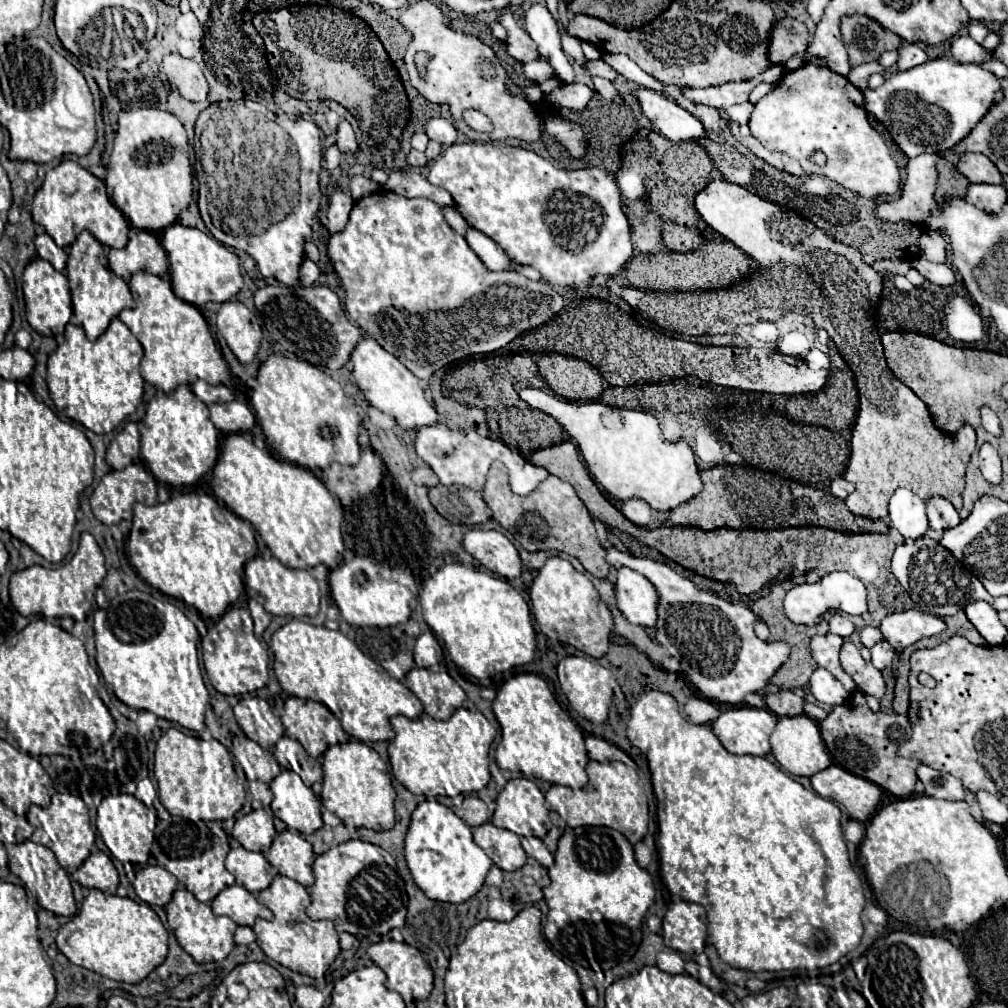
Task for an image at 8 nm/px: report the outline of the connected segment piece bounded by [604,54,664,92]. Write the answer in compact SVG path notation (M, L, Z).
M604 54L604 62L608 62L612 68L616 68L624 78L636 82L638 86L656 90L656 92L664 92L664 82L656 80L654 76L646 74L636 62L632 62L628 56L624 54Z

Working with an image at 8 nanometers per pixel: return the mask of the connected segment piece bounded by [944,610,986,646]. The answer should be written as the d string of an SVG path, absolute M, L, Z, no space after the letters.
M960 610L960 612L956 612L954 616L948 616L948 618L944 618L944 622L946 622L946 634L948 636L964 636L968 642L972 642L972 644L976 644L976 646L986 646L984 644L984 640L980 640L980 634L976 632L976 628L972 628L972 624L968 624L968 618L964 616L964 610Z

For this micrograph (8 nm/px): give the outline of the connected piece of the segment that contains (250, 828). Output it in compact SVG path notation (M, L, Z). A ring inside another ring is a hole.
M252 810L250 814L246 814L240 820L236 820L232 836L246 850L264 854L264 852L268 852L274 836L276 836L272 816L268 816L266 810Z

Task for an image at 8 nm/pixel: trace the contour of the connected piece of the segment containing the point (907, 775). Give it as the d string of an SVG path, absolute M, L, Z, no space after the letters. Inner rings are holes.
M856 690L846 704L834 706L834 710L828 714L828 718L820 722L820 732L828 746L832 760L838 766L878 784L880 788L888 790L890 794L894 794L898 798L908 798L914 794L914 786L918 780L916 768L920 766L920 762L906 760L896 754L898 744L904 744L912 736L908 716L872 712L866 704L864 694L860 690Z

